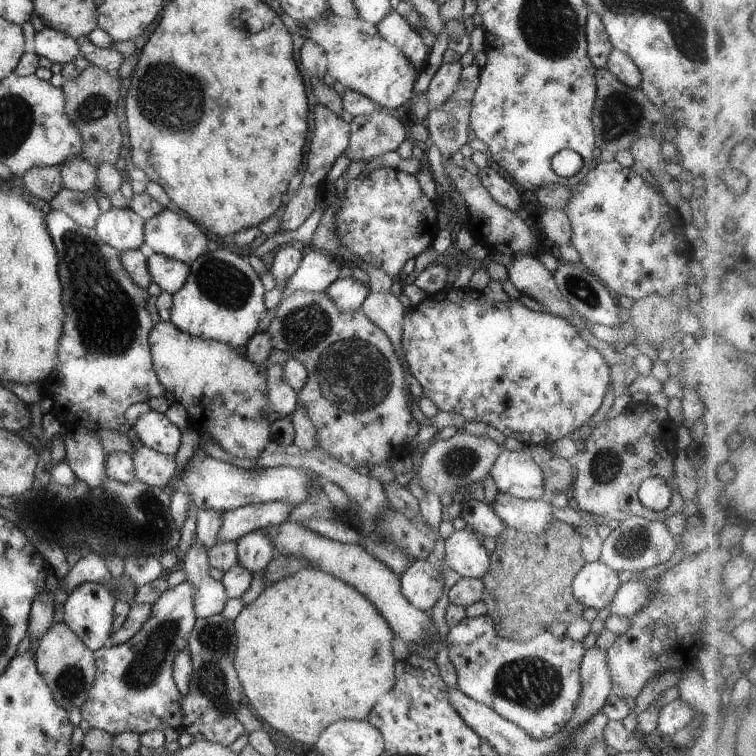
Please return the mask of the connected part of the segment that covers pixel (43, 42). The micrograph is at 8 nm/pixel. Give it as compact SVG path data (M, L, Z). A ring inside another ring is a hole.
M46 26L36 32L34 40L35 53L48 58L52 64L72 63L82 54L77 39Z

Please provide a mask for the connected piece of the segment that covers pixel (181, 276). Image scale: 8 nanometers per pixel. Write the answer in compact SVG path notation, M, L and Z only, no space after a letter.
M153 253L147 257L147 263L152 280L162 291L171 295L178 292L190 276L191 268L188 263L174 260L169 256Z

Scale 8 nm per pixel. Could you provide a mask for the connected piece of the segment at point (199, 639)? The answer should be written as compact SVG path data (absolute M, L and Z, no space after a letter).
M220 613L205 619L196 619L187 640L191 654L193 675L187 695L181 695L182 711L179 732L188 733L195 741L210 741L224 746L232 744L245 734L244 725L236 718L244 691L235 671L237 636L233 621L224 619Z

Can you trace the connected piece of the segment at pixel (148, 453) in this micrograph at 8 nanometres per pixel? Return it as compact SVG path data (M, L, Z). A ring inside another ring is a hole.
M141 444L131 457L135 478L148 486L162 488L168 485L177 474L175 455L165 455Z

